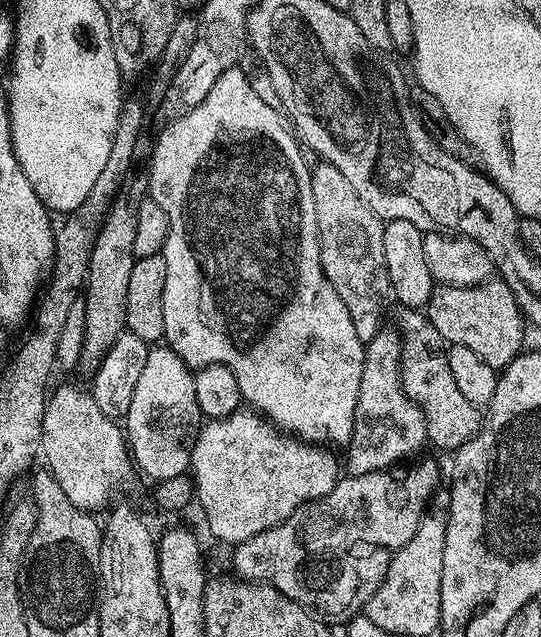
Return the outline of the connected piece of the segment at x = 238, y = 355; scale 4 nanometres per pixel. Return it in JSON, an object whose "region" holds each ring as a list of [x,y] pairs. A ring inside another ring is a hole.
{"region":[[[240,67],[224,72],[218,83],[210,87],[210,95],[206,95],[206,99],[202,99],[198,107],[188,113],[181,113],[169,125],[172,125],[169,129],[161,131],[146,168],[149,179],[148,197],[158,203],[158,207],[162,207],[166,222],[168,221],[168,234],[165,235],[162,246],[166,259],[166,287],[162,291],[163,340],[167,348],[173,349],[193,371],[205,369],[208,365],[225,365],[238,379],[241,398],[247,404],[249,401],[252,404],[249,406],[255,412],[263,415],[285,434],[310,445],[347,446],[354,431],[354,407],[358,407],[358,383],[362,379],[366,345],[358,339],[354,323],[350,323],[350,311],[346,311],[346,303],[338,299],[338,291],[334,291],[334,287],[326,279],[320,262],[320,236],[314,215],[314,191],[310,191],[312,174],[309,162],[304,162],[304,157],[300,154],[301,142],[294,136],[293,130],[278,110],[268,107],[254,95]]]}

